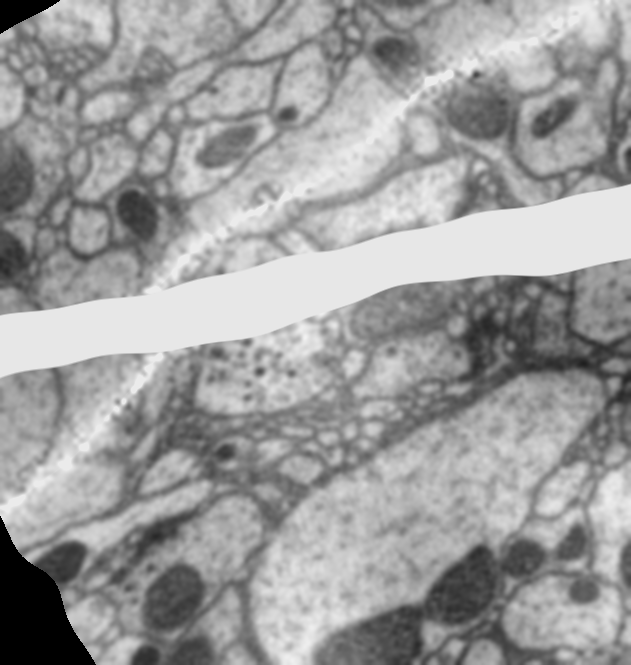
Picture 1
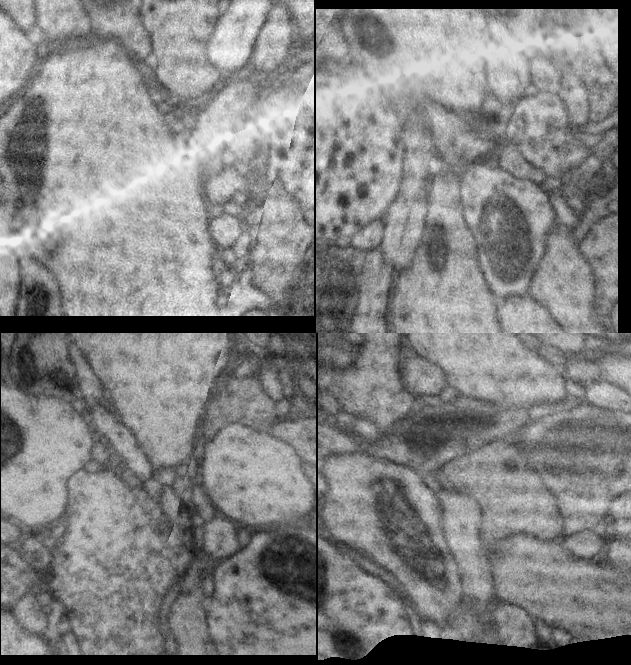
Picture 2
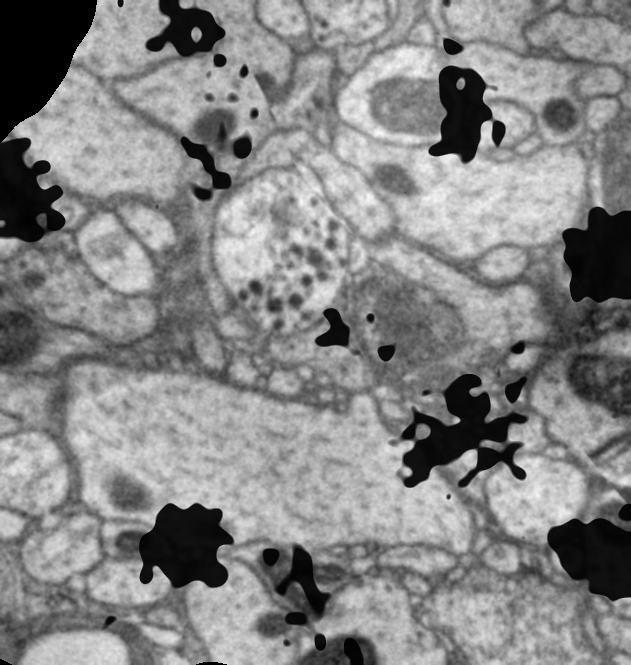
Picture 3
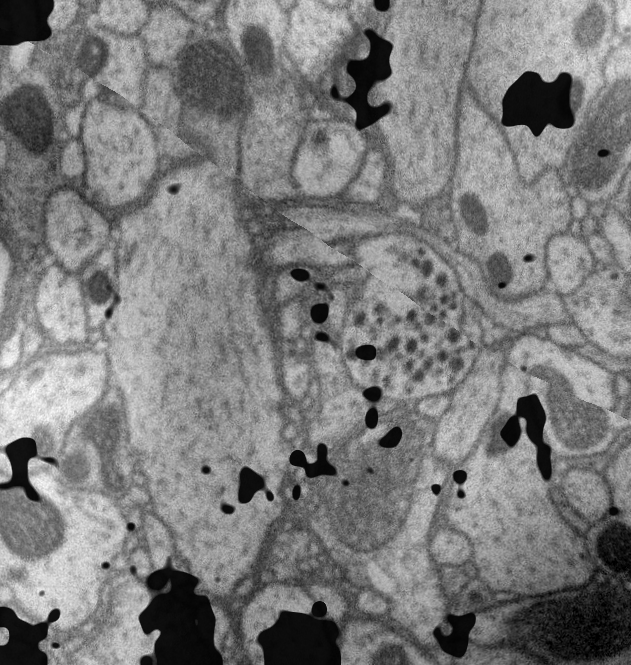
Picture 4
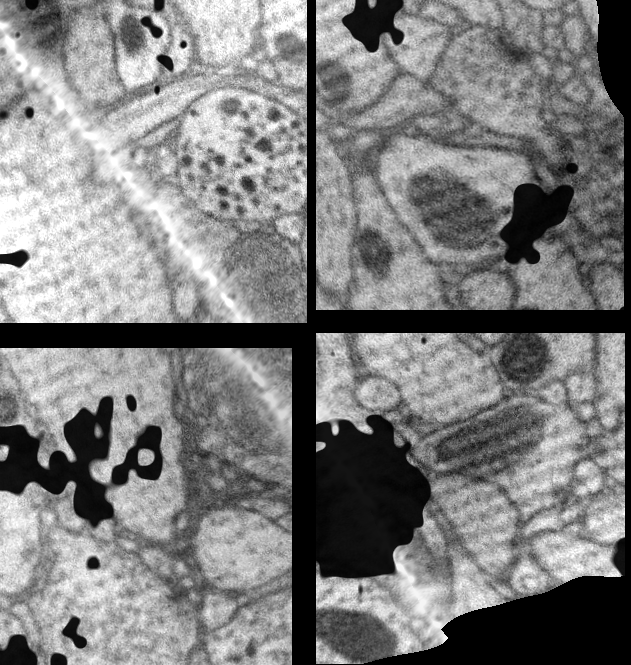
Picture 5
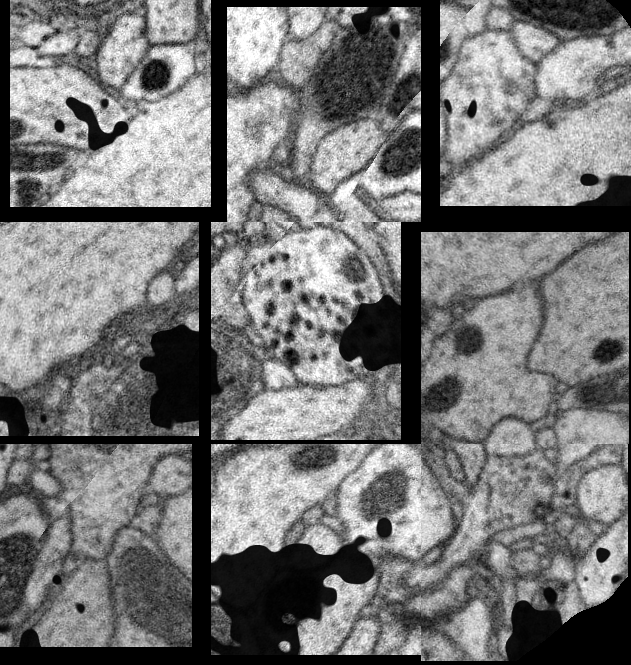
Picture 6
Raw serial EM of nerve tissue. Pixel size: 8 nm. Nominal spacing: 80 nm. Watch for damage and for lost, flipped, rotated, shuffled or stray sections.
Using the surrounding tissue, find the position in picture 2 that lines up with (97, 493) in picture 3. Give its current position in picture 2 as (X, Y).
(12, 130)

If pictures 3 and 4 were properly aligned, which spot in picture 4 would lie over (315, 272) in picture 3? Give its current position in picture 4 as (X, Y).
(409, 365)

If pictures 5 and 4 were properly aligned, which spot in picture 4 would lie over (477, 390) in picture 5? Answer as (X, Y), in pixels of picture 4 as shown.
(563, 568)

